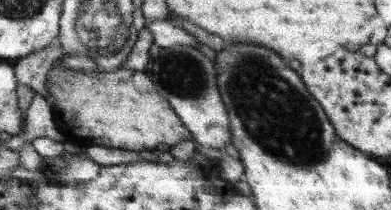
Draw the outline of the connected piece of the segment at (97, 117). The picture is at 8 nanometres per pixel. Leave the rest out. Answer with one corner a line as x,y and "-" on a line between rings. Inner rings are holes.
59,58
49,72
47,88
54,99
52,107
57,125
65,132
69,140
78,146
88,148
102,145
127,151
154,151
155,147
159,147
161,143
171,146
181,141
194,139
191,130
187,129
170,102
162,97
147,72
121,67
115,72
103,72
100,76
94,76
83,70
64,71
63,58

